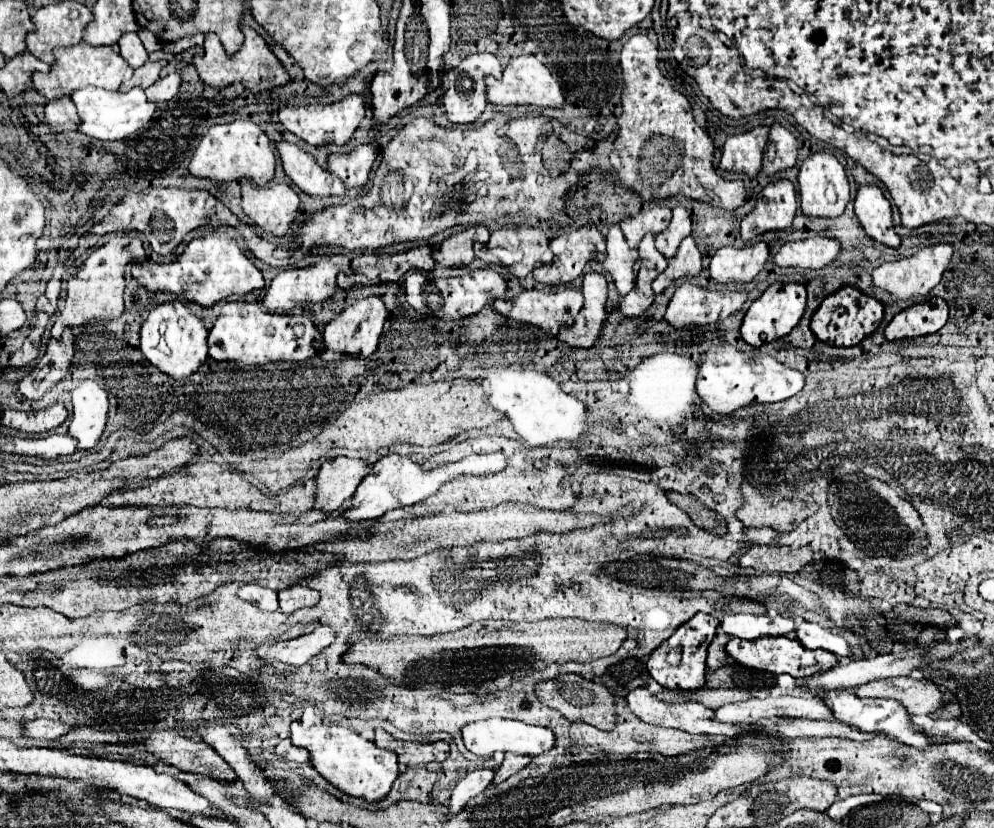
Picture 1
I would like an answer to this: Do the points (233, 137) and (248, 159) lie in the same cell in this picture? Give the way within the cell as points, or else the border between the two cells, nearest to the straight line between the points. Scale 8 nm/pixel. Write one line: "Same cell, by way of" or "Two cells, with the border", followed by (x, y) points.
Same cell, by way of (244, 146)

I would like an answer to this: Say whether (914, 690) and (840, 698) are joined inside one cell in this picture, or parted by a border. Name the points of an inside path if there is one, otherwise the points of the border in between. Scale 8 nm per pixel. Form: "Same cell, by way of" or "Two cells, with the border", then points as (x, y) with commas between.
Two cells, with the border (851, 690), (853, 692), (853, 695), (856, 695), (860, 698), (892, 699), (898, 701), (902, 706), (904, 706), (906, 710), (908, 710), (910, 714)

